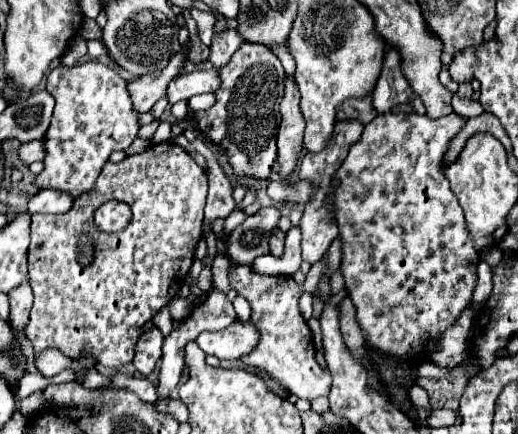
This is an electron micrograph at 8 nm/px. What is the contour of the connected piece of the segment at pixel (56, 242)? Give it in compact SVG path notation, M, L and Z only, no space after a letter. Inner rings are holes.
M164 141L164 143L158 143L154 147L148 147L146 151L138 153L138 155L130 155L126 157L124 161L120 163L106 163L102 167L102 173L98 175L94 187L86 193L82 193L76 201L74 201L74 207L66 213L66 215L32 215L32 243L30 243L30 249L28 249L28 273L30 273L30 287L34 291L34 305L32 305L32 313L30 313L30 323L26 327L26 337L30 339L32 347L36 353L40 353L42 349L48 349L48 347L54 347L58 351L62 351L66 357L70 359L84 359L88 355L94 355L98 359L100 365L104 367L114 367L114 369L120 369L122 365L130 363L134 359L134 345L140 337L140 327L150 321L164 305L168 305L178 289L180 289L180 279L178 279L178 271L180 271L180 265L182 265L182 281L192 265L192 259L194 259L194 249L202 237L202 221L204 221L204 203L206 203L206 193L208 193L208 175L206 171L182 149L178 147L176 143L170 143L170 141ZM106 201L120 201L120 203L126 203L126 205L136 205L136 211L132 211L132 219L128 223L126 229L122 231L116 231L116 233L104 233L104 231L98 231L96 225L94 225L94 211L104 205ZM82 233L90 233L96 241L96 259L90 267L82 267L78 263L78 239Z

